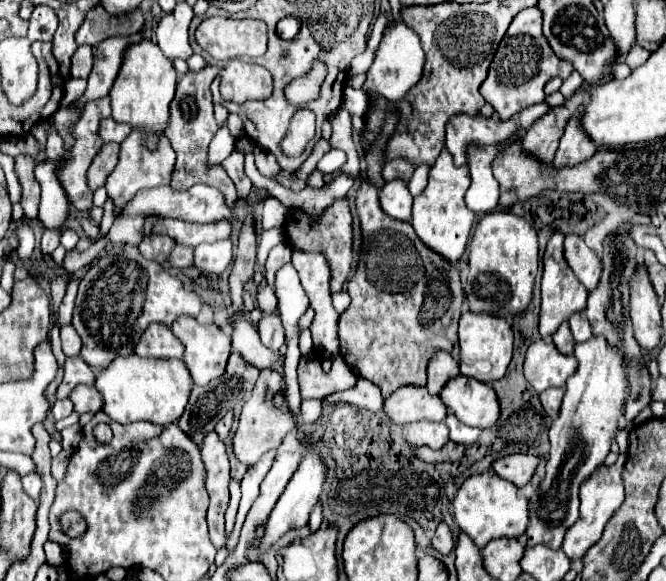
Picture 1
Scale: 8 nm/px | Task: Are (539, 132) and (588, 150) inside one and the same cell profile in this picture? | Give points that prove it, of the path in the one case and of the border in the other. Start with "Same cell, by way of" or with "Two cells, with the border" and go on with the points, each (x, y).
Two cells, with the border (552, 161), (552, 159), (554, 159), (554, 155), (557, 153), (567, 122), (569, 122), (569, 120), (574, 115), (577, 115)

